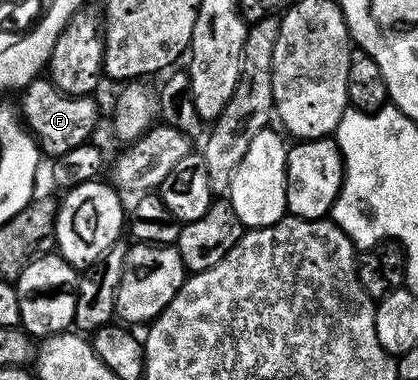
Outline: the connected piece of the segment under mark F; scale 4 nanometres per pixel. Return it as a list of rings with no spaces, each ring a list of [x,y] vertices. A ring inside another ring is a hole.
[[[38,79],[24,90],[25,113],[23,121],[31,130],[40,148],[50,159],[67,155],[71,147],[79,147],[90,140],[93,128],[97,125],[97,105],[92,96],[70,97],[53,86],[48,79]]]

